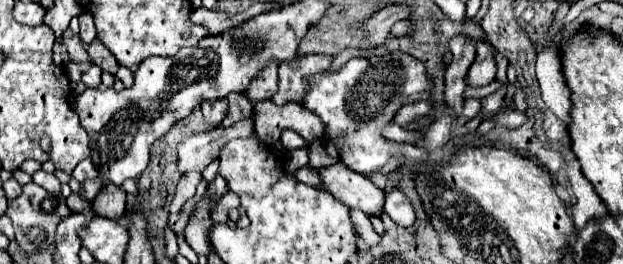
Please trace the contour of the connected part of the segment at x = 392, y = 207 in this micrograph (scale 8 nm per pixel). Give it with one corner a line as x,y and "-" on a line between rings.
394,190
394,192
386,194
384,212
400,226
412,226
412,222
416,220
414,206
410,204
410,200
400,190

